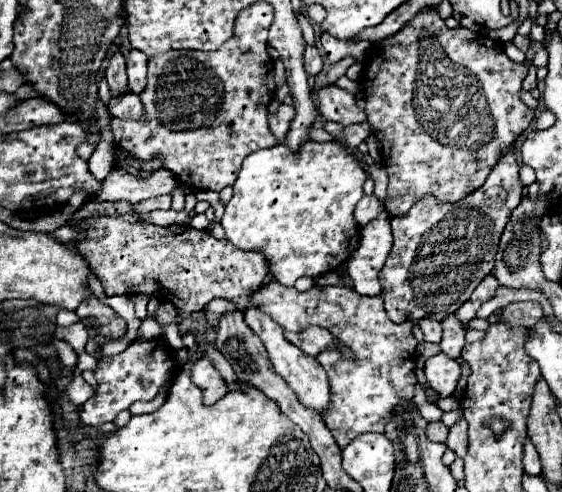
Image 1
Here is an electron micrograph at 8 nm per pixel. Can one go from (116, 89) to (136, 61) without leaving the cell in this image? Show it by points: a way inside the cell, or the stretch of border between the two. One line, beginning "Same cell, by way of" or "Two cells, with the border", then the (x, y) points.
Two cells, with the border (125, 54), (126, 71), (128, 74), (128, 85), (130, 88), (130, 93)

